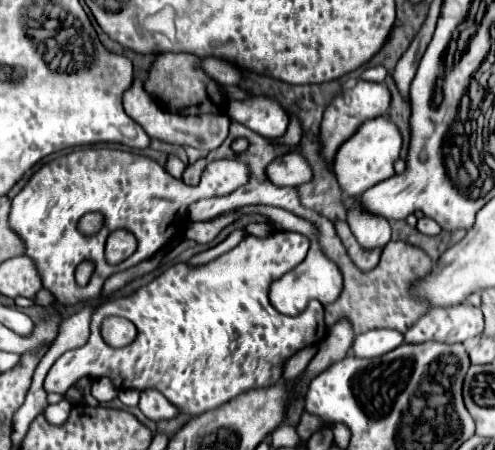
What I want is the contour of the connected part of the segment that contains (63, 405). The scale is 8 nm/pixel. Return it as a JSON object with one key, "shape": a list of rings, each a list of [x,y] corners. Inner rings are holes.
{"shape":[[[62,400],[62,402],[58,402],[58,404],[50,404],[50,406],[46,406],[46,410],[44,410],[44,416],[48,418],[48,422],[50,424],[64,424],[66,422],[66,418],[68,418],[68,414],[70,414],[70,408],[72,408],[72,404],[68,404],[66,400]]]}

